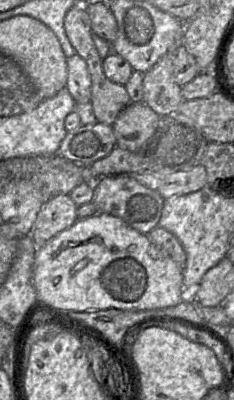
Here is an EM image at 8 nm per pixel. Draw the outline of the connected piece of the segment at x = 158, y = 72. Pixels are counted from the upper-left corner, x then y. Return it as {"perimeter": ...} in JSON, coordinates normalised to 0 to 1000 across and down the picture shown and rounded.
{"perimeter":[[[739,135],[688,140],[611,195],[611,255],[688,293],[756,280],[786,253],[778,215],[744,198]]]}

